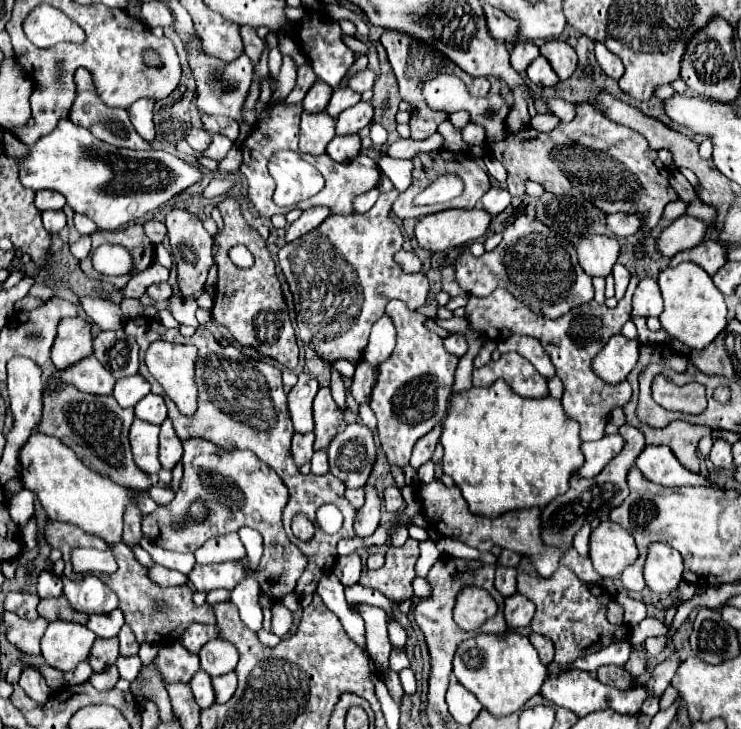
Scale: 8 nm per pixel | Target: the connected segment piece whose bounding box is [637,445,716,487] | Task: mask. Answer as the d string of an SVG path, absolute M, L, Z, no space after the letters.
M645 447L637 457L639 471L653 483L663 487L708 486L715 487L716 483L705 479L699 473L691 473L685 469L669 447Z

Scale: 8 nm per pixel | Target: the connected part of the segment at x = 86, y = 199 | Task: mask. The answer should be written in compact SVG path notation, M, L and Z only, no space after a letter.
M61 119L57 129L37 143L29 145L29 153L17 159L19 181L33 191L51 189L67 197L67 205L87 215L99 229L115 231L127 223L159 209L173 195L197 183L201 167L189 165L165 151L131 151L103 143L91 131L77 127L69 119Z

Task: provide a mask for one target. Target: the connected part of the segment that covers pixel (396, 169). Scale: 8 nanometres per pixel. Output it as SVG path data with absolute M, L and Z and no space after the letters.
M381 155L377 165L379 165L381 173L387 175L393 181L393 185L399 189L399 193L403 193L411 185L411 169L413 169L411 161L393 159L389 155Z

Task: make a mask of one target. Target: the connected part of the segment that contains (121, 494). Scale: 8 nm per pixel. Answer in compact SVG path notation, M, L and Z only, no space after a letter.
M35 431L21 447L19 461L23 485L37 495L51 521L77 525L83 531L105 539L107 543L121 541L123 511L127 503L135 501L143 515L149 515L157 509L157 503L149 497L149 493L133 493L113 481L107 481L107 477L101 477L87 469L67 445L57 441L57 437L49 437Z

